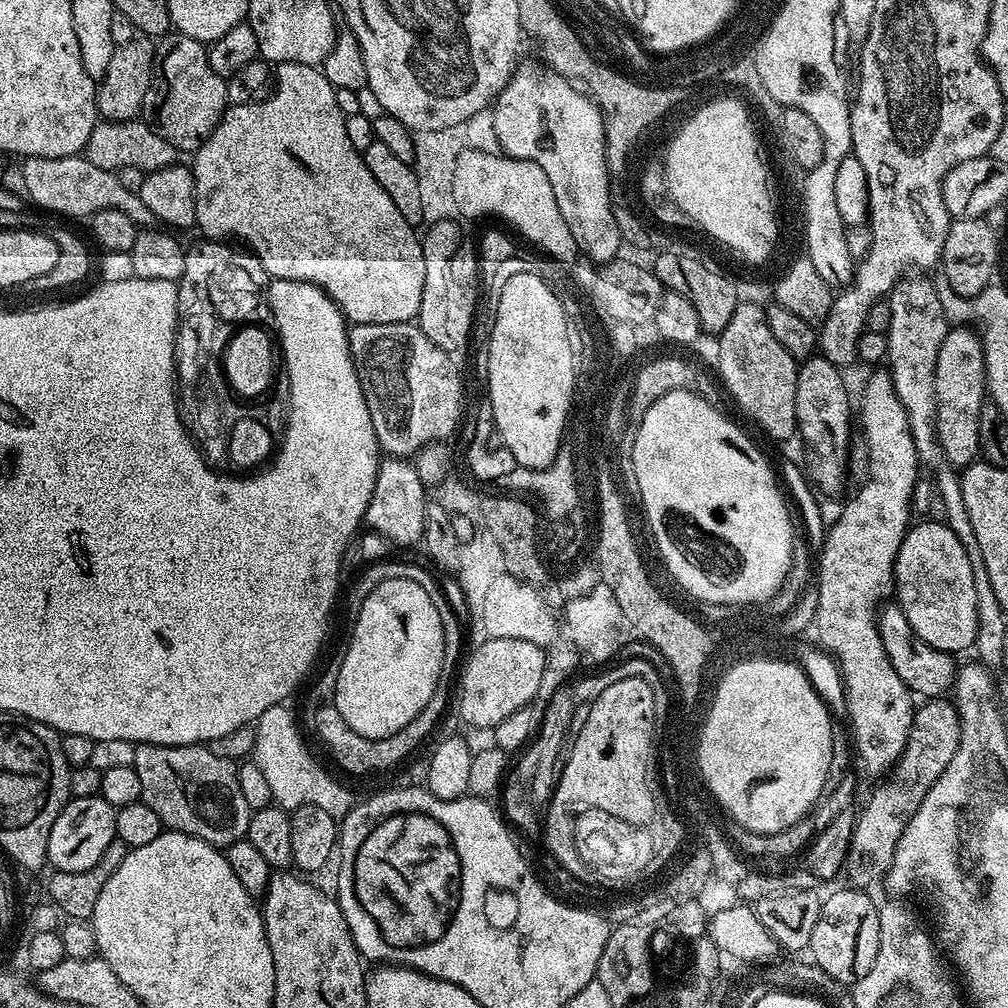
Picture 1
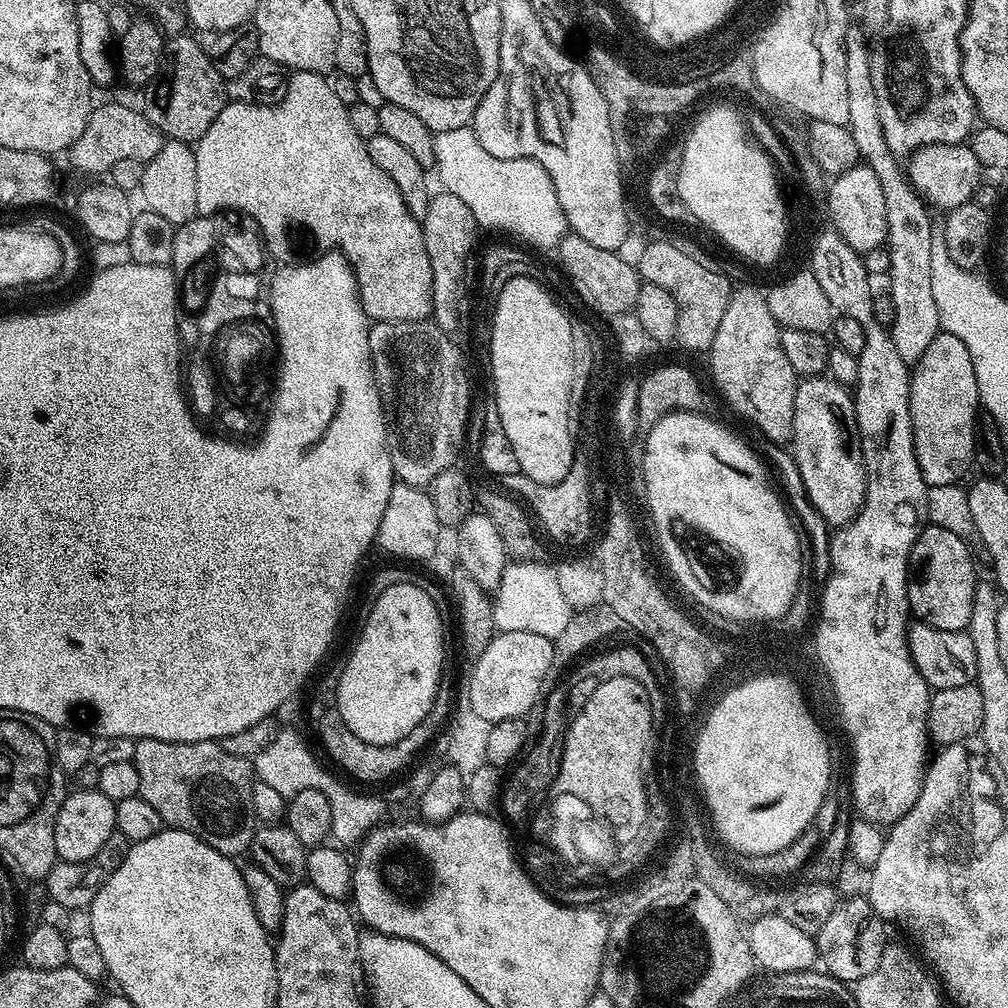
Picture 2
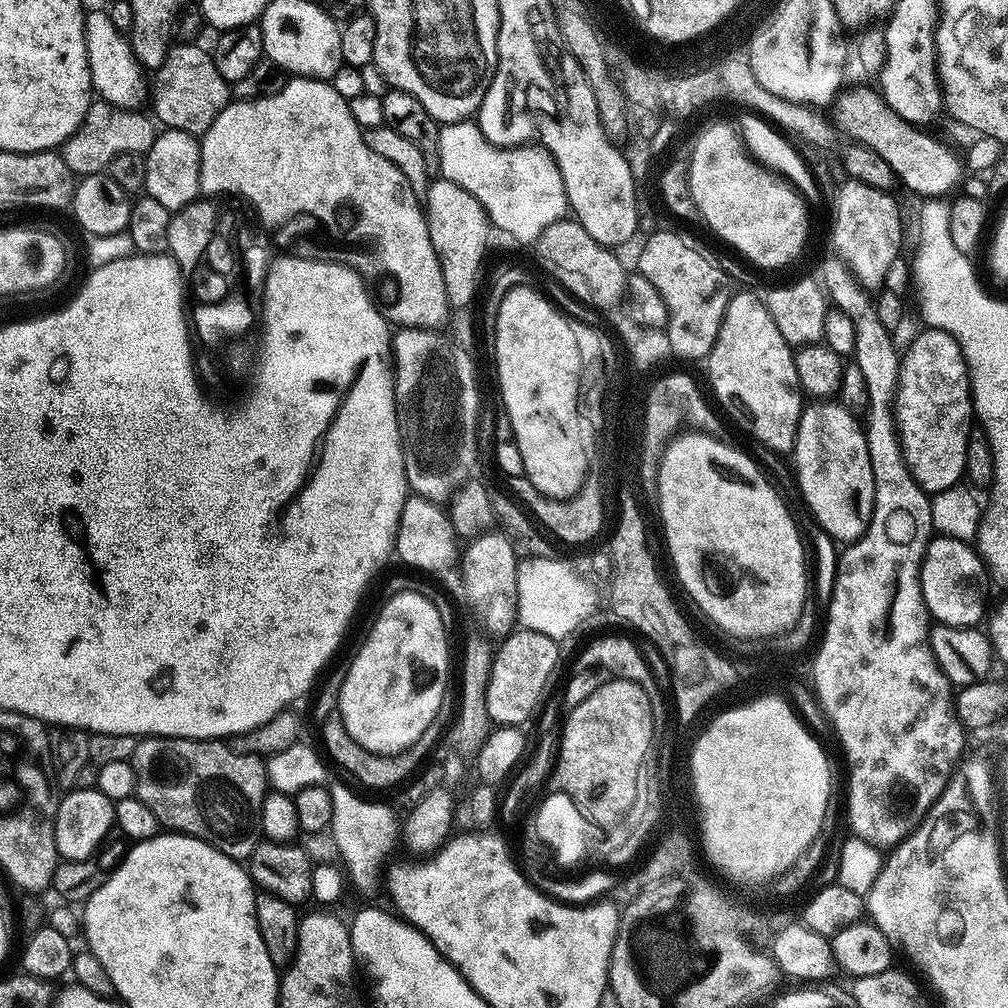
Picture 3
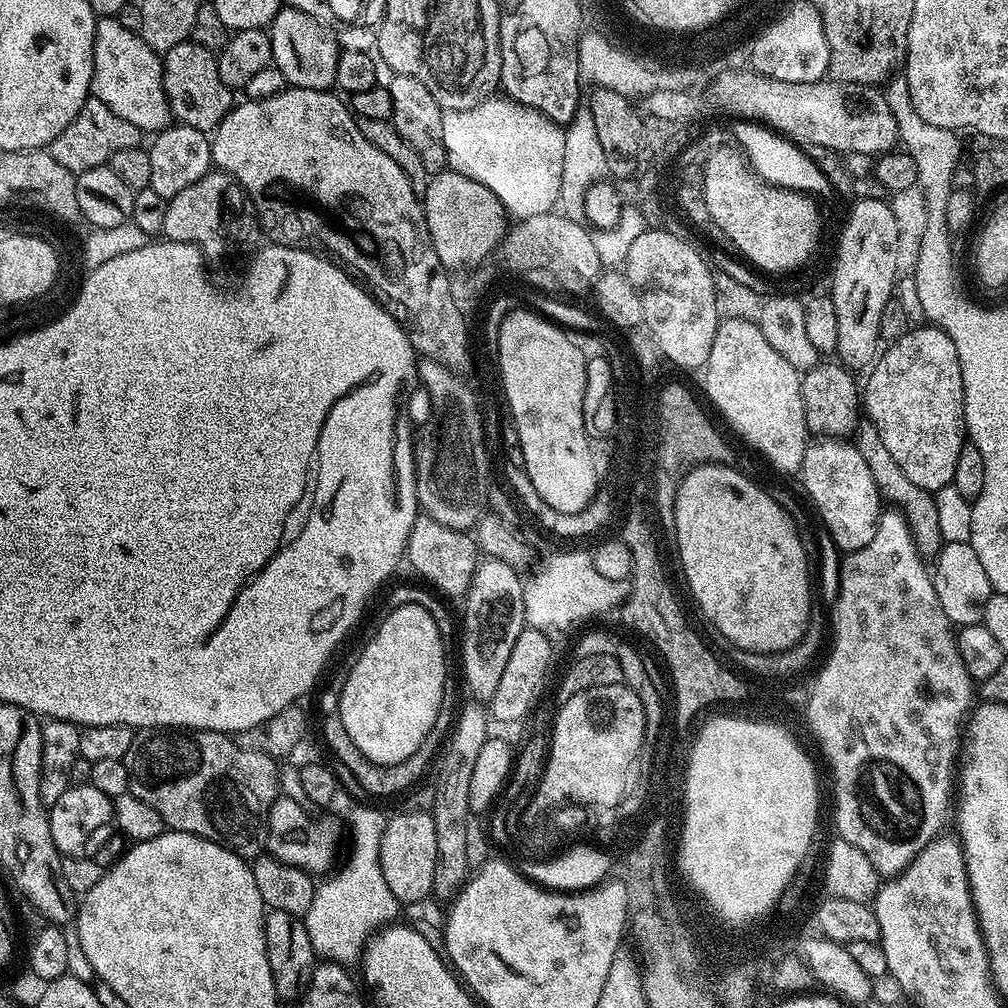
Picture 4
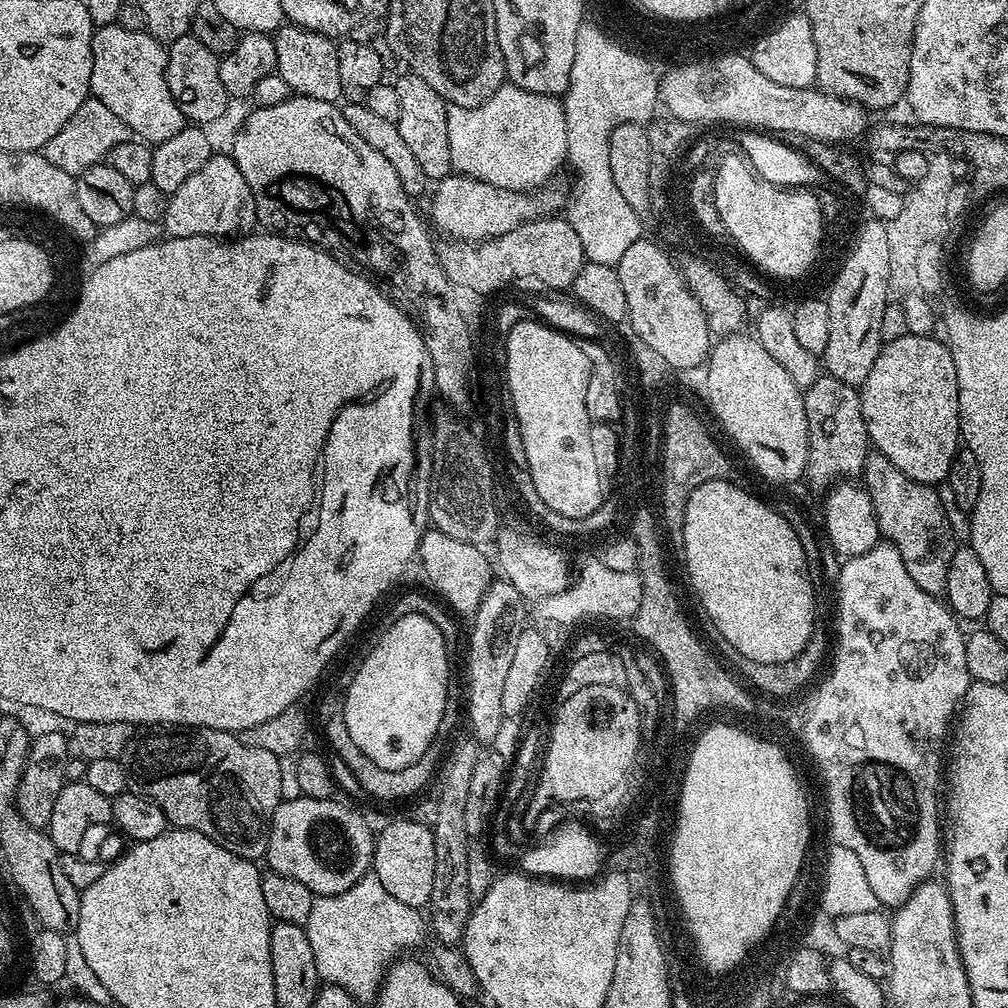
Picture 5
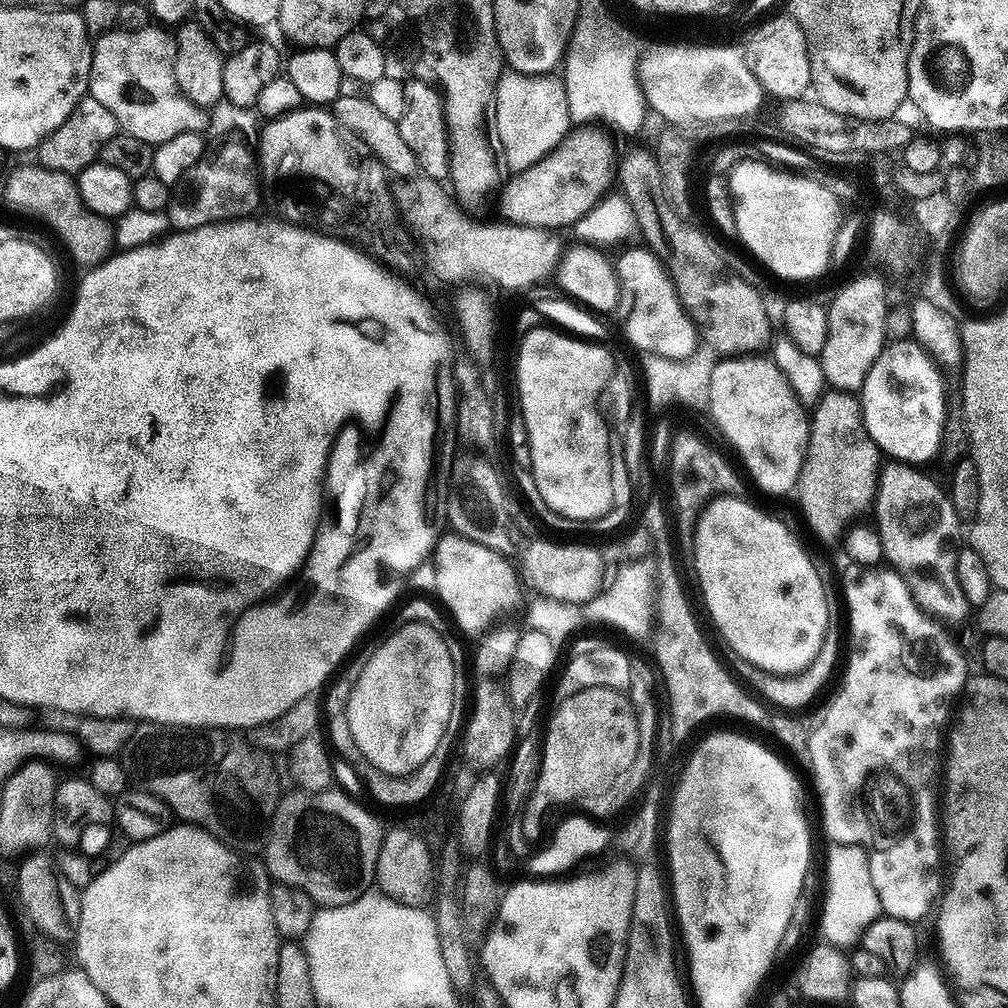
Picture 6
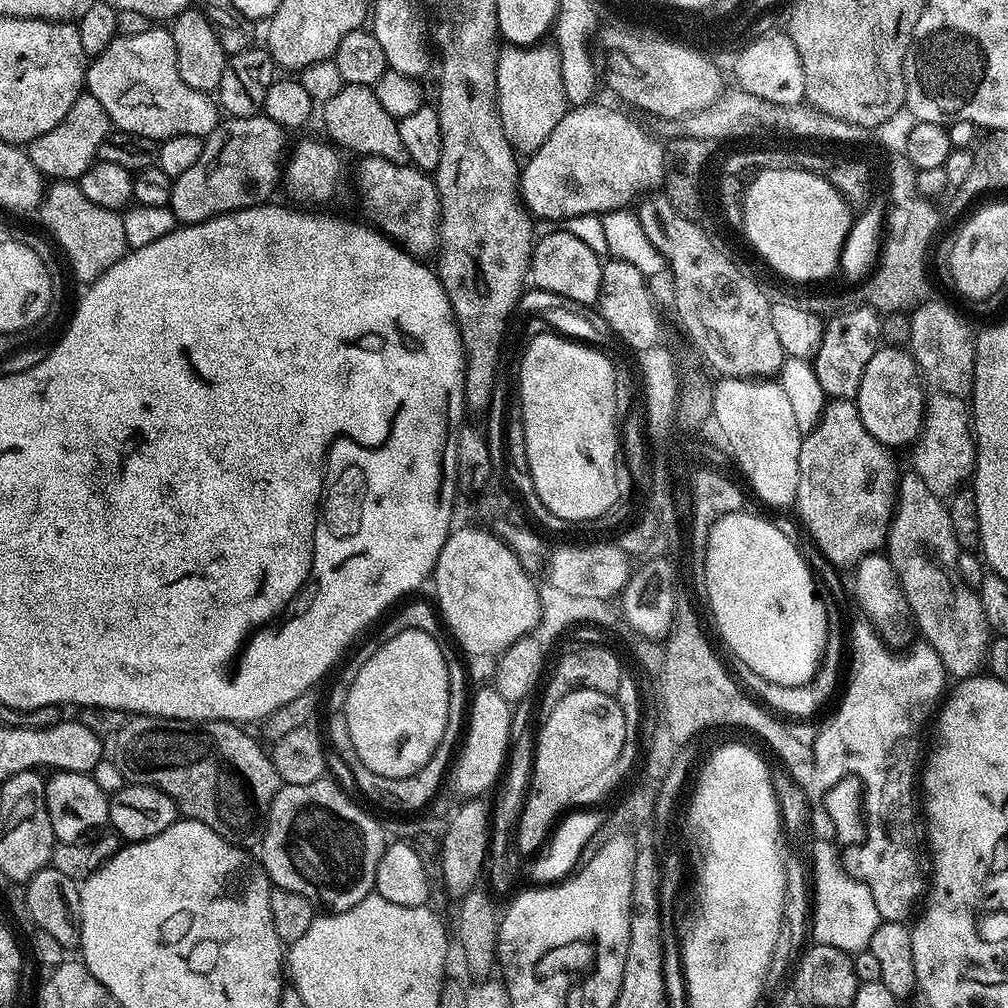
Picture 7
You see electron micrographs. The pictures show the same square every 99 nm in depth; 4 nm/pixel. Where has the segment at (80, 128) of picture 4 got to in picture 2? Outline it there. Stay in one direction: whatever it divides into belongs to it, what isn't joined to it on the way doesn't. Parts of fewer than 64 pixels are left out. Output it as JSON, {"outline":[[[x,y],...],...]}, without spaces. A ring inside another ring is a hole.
{"outline":[[[104,104],[93,107],[90,118],[86,122],[86,130],[78,134],[78,138],[66,150],[66,157],[80,172],[90,178],[100,178],[111,173],[117,162],[126,158],[149,161],[162,150],[166,138],[153,126],[139,107],[131,108],[128,104]]]}

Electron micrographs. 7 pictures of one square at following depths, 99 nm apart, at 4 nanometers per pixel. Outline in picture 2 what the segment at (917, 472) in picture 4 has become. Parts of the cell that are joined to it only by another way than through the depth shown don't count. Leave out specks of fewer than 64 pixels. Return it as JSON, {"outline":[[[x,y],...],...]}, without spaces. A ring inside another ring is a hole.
{"outline":[[[941,330],[920,360],[914,364],[910,375],[910,418],[914,430],[914,454],[918,458],[922,478],[929,488],[955,484],[968,467],[973,467],[978,447],[978,413],[982,405],[978,394],[978,378],[974,378],[974,362],[970,362],[970,350],[966,350],[965,344],[959,338],[954,338],[954,334]]]}

